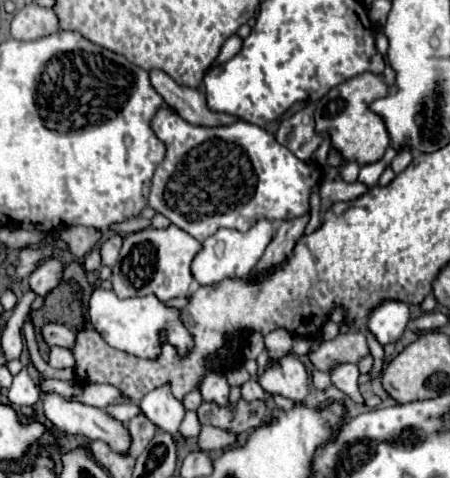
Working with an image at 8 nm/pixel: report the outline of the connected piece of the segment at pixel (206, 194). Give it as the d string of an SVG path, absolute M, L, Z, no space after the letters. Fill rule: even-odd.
M159 109L151 127L157 137L167 145L167 157L155 171L149 205L201 243L221 227L247 231L261 219L287 221L303 217L309 209L311 189L319 185L323 175L315 163L311 165L297 159L287 147L277 143L275 135L247 121L237 121L233 125L211 129L187 125L187 121L183 121L183 117L179 117L175 111ZM215 215L223 215L223 221L207 221Z

